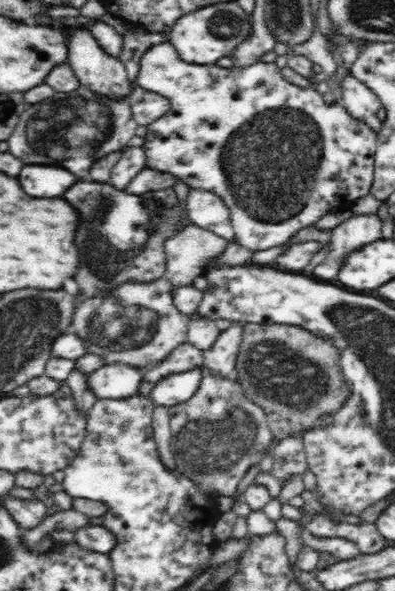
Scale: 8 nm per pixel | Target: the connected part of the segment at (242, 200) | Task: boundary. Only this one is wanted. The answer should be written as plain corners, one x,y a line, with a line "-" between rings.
165,42
157,47
151,48
139,61
139,71
135,82
149,92
155,92
170,100
169,112
151,122
147,126
147,133
142,144
146,154
146,167
167,172
179,178
187,187
197,190
205,190
221,197
230,210
230,221
234,228
234,240
241,246
248,248
251,252
269,250
275,246
285,244
295,232
301,228
315,224
322,216
333,210
348,208
357,198
370,194
373,185
373,154
377,150
377,133
355,120
339,103
325,103
323,95
316,88
301,88
291,84
279,71
275,63
257,62
249,64
245,68
223,68
214,64
189,64
181,60
177,50
171,43

